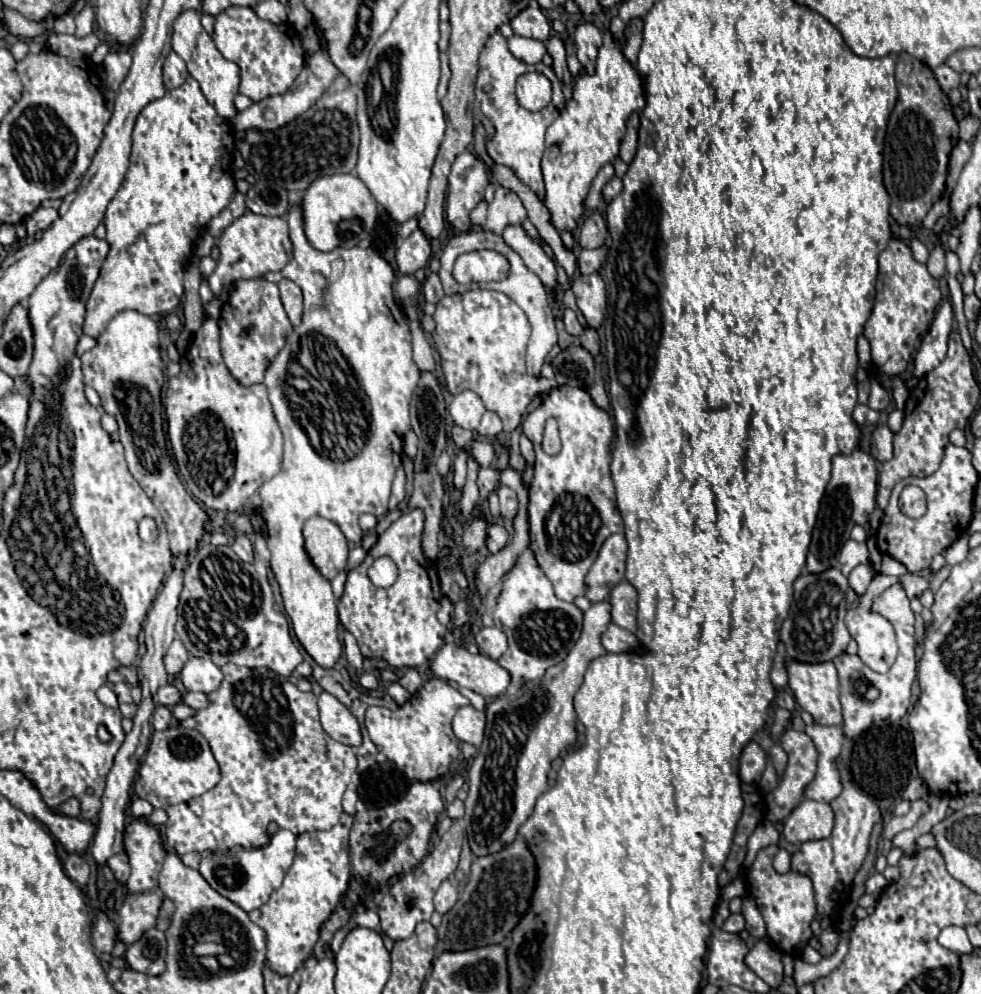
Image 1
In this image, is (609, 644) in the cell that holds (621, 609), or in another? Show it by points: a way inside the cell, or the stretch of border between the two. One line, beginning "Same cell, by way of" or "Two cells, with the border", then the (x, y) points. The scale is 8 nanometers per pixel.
Two cells, with the border (611, 621), (614, 624), (617, 624), (618, 626), (621, 626), (622, 628), (625, 628), (626, 630), (630, 630), (630, 632), (635, 633)

